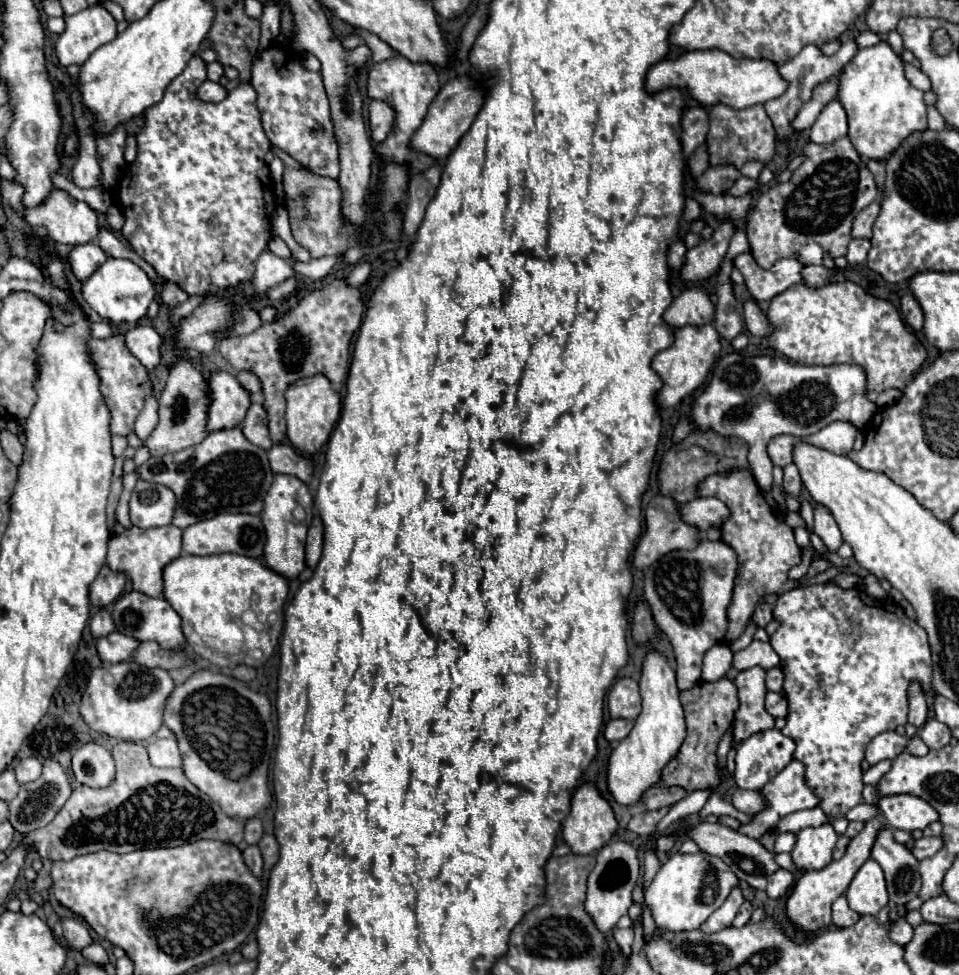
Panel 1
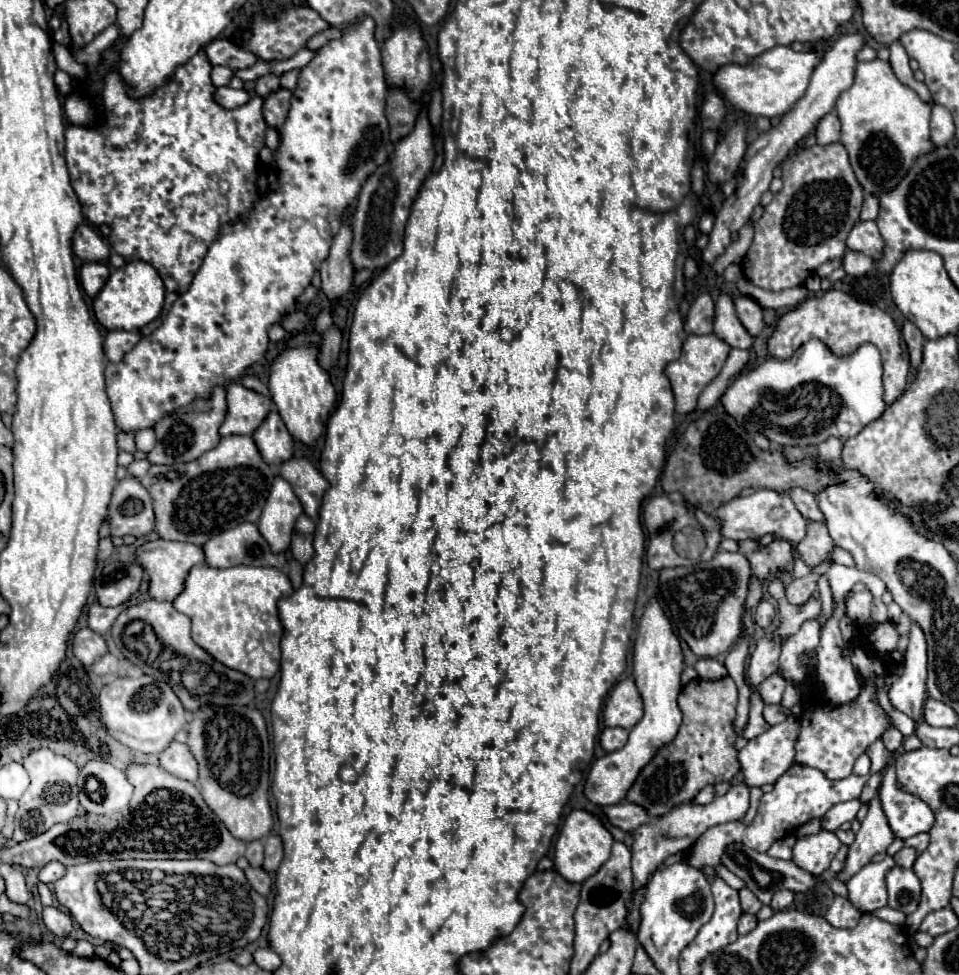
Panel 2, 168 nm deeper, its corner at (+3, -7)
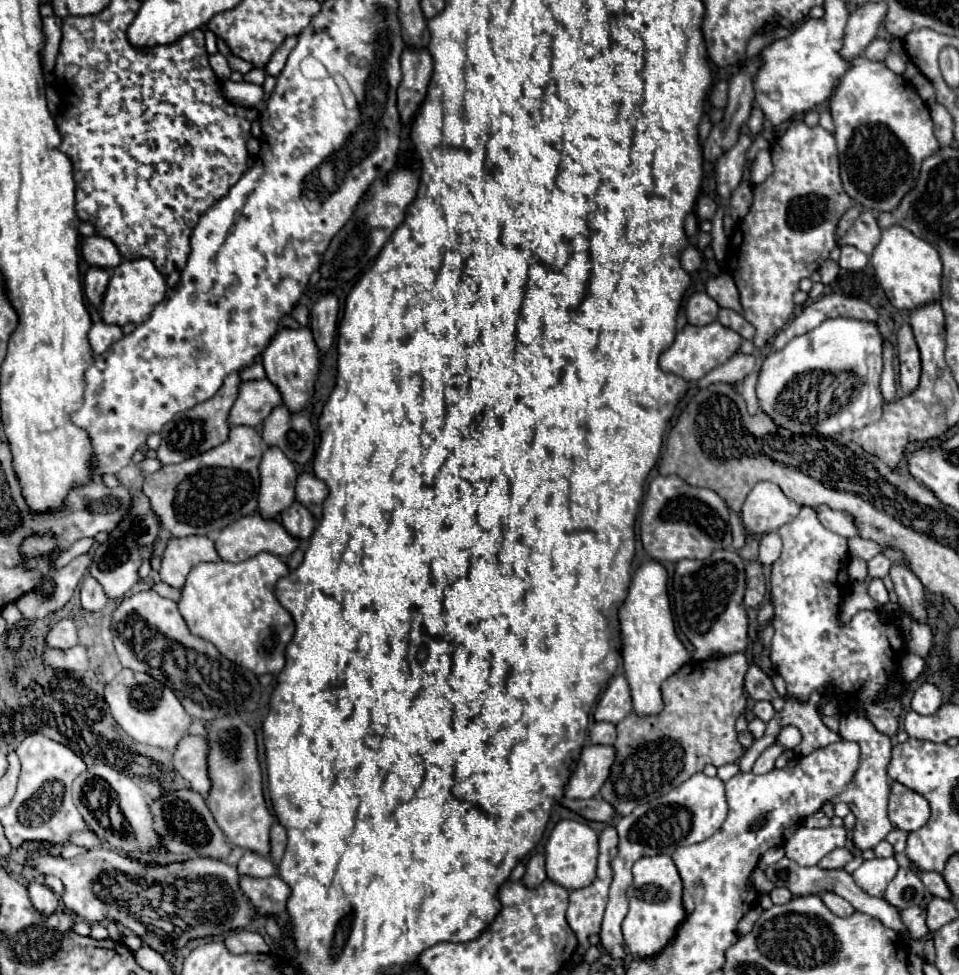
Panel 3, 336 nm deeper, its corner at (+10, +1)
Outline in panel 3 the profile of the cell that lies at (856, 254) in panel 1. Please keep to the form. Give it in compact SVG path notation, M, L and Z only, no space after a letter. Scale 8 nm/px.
M849 245L841 247L839 265L843 269L847 269L847 271L861 271L867 263L869 263L869 257L865 253L861 253L857 247L849 247Z

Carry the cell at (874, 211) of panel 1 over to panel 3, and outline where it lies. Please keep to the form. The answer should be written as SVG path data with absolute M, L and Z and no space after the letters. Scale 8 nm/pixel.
M863 211L853 227L847 231L847 235L841 239L841 245L853 245L859 251L863 251L865 255L871 255L875 245L881 239L881 229L877 225L877 219L871 211Z

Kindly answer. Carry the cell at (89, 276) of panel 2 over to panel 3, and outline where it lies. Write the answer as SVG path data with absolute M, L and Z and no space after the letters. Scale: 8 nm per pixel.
M91 267L83 279L85 283L85 295L91 301L93 307L101 307L101 299L105 295L105 287L109 283L109 271L107 269L99 269L99 267Z

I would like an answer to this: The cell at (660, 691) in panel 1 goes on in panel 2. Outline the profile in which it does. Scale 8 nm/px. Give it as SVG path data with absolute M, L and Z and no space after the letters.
M650 601L640 619L634 645L634 681L644 701L644 717L634 725L628 743L620 751L606 753L592 765L588 785L584 789L590 801L602 807L624 801L624 795L628 795L628 787L632 787L636 775L640 775L640 767L644 767L644 763L650 763L652 755L656 755L656 751L660 751L664 743L670 743L678 735L682 723L682 713L676 703L682 689L680 673L682 673L680 641L674 635L672 625L666 619L658 601Z

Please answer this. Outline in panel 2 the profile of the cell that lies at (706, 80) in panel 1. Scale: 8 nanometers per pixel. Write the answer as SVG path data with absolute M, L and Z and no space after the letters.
M772 47L756 57L750 65L724 65L714 73L712 83L724 95L724 99L740 111L752 117L776 117L788 113L794 103L804 95L814 67L820 63L822 55L816 51L796 53L790 47Z

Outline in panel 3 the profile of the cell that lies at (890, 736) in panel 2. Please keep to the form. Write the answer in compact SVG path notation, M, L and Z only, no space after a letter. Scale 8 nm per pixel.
M893 783L889 795L889 819L903 831L921 829L929 819L929 803L917 791L907 789L901 783Z

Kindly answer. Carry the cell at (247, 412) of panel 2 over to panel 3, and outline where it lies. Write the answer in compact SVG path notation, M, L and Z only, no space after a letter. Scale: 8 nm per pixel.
M245 381L241 383L239 397L231 409L231 425L259 427L269 417L269 413L283 403L279 389L269 381Z

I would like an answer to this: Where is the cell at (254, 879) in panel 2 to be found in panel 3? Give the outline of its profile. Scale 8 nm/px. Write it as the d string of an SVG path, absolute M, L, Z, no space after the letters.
M241 877L241 891L255 907L259 915L281 915L285 913L287 899L291 895L289 885L281 877Z

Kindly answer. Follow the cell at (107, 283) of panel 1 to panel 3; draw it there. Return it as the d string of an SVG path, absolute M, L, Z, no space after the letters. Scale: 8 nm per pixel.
M145 257L135 259L135 261L125 259L121 265L117 265L111 271L111 281L103 299L103 321L111 325L119 325L119 327L127 323L139 325L151 315L153 307L161 303L161 299L165 297L165 291L167 291L165 277L153 267L149 259Z

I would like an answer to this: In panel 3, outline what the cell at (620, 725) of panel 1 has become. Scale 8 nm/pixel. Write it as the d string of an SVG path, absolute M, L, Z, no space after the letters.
M595 723L589 731L589 739L591 743L599 743L599 745L613 745L617 739L617 731L613 723Z

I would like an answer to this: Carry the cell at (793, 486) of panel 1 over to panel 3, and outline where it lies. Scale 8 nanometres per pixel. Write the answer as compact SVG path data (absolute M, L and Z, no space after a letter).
M819 507L819 509L817 509L817 515L819 515L821 523L823 523L827 529L831 529L833 533L837 533L837 535L841 535L841 537L847 537L847 539L857 537L857 527L855 527L853 521L847 519L843 513L833 511L833 509L829 509L829 507Z

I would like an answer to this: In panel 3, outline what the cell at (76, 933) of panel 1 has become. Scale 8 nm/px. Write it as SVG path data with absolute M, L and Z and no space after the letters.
M29 883L29 897L31 897L31 903L35 905L35 909L39 913L45 913L45 915L53 915L57 911L57 897L55 893L47 887L47 885L41 885L41 883Z

